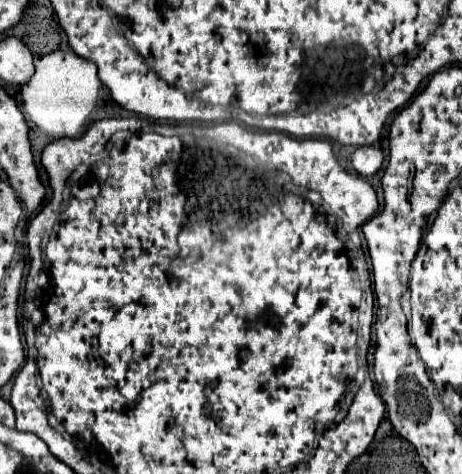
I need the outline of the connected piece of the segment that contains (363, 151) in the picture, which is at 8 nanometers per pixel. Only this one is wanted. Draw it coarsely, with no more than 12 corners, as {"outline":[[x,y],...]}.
{"outline":[[376,145],[358,147],[352,165],[362,177],[382,167],[384,155]]}

